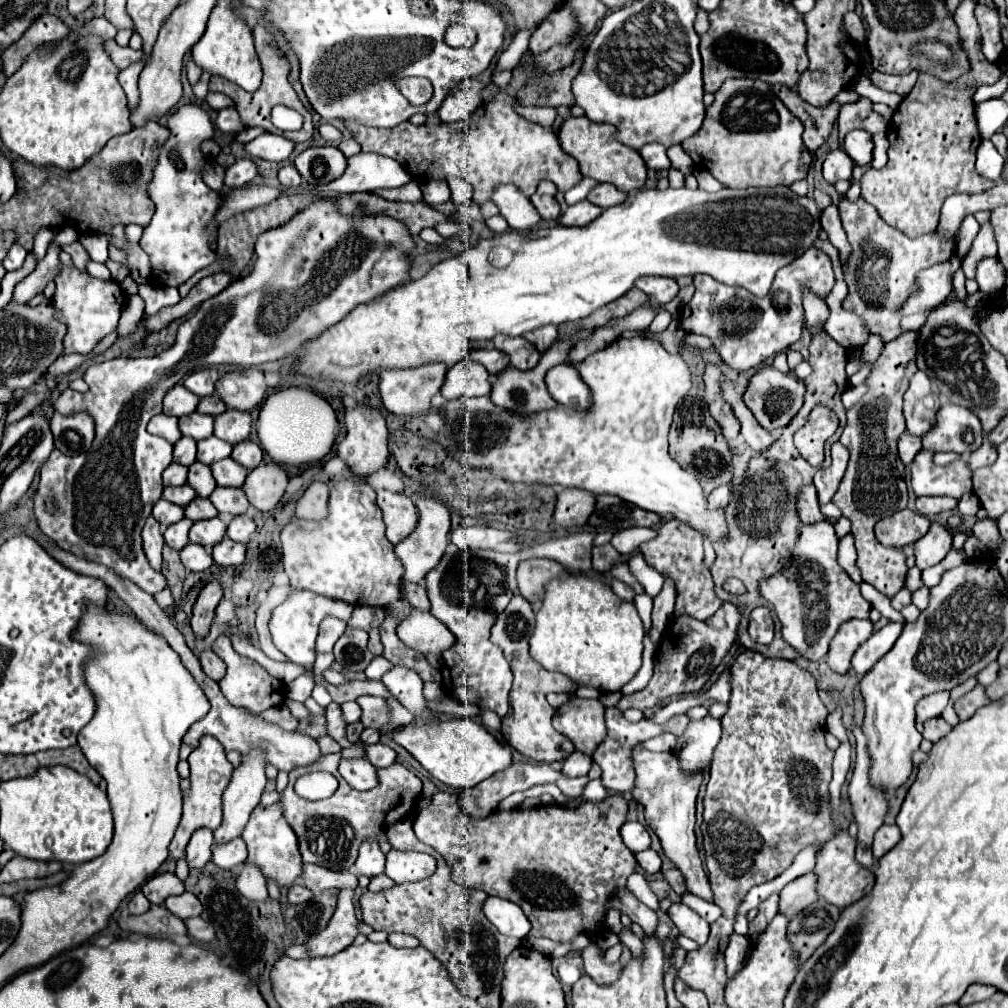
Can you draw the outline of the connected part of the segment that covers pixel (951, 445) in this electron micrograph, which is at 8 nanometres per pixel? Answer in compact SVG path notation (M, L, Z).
M943 404L935 424L921 436L923 450L971 454L983 440L981 422L973 412L955 404Z

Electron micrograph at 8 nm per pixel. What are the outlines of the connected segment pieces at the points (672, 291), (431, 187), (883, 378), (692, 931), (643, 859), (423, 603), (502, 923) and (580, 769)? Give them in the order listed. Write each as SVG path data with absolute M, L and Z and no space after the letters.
M641 276L635 286L639 290L643 290L649 298L655 296L655 300L661 302L661 304L671 302L679 292L677 280L675 278L665 278L665 276Z
M429 180L429 182L423 182L419 186L421 186L423 198L429 206L449 200L449 186L445 180Z
M917 330L901 334L897 340L885 344L883 352L875 360L869 376L865 378L867 392L863 398L847 410L847 426L841 434L843 446L847 446L851 458L849 468L841 480L839 490L833 496L833 502L839 506L845 518L851 520L851 534L855 536L857 546L857 568L861 570L863 582L875 586L887 598L893 598L905 584L907 564L905 554L893 548L885 548L877 542L873 526L907 506L907 486L905 486L905 468L897 454L897 440L905 432L903 418L903 394L909 388L911 376L917 372Z
M673 904L667 910L667 914L669 914L671 922L677 926L679 934L695 940L699 946L703 946L707 942L709 924L697 912L693 912L689 906L685 906L685 904Z
M651 848L645 850L645 852L635 854L635 858L637 858L639 866L641 866L647 874L655 874L655 872L659 872L659 868L661 868L661 858L659 858L657 852L651 850Z
M403 582L403 594L405 598L411 602L413 608L427 612L429 610L429 598L425 592L423 584L411 584L411 582Z
M489 896L483 902L483 914L505 936L513 936L513 938L523 940L531 930L527 916L521 912L521 908L517 904L509 902L509 900Z
M573 752L565 762L563 762L563 768L561 768L561 774L563 776L569 776L569 778L575 778L575 776L585 776L591 768L591 758L581 754L581 752Z

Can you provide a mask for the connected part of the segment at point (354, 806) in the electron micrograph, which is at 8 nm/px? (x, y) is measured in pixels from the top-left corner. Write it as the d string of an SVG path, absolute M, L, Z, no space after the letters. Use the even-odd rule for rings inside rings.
M329 754L329 756L323 756L323 760L319 760L319 762L291 770L289 784L279 794L279 804L283 808L285 820L297 834L299 852L301 852L303 862L311 862L311 864L339 872L339 870L349 870L353 866L353 862L357 858L357 850L365 840L371 840L371 838L377 840L385 854L391 850L391 844L387 842L385 832L389 826L403 820L413 810L413 806L417 804L417 800L421 796L423 784L403 764L393 762L387 768L377 768L379 784L375 788L359 792L343 780L337 766L339 766L339 756ZM313 770L327 770L339 780L339 788L335 790L335 794L331 798L311 802L311 800L305 800L295 794L295 790L293 790L295 780L307 772L313 772Z

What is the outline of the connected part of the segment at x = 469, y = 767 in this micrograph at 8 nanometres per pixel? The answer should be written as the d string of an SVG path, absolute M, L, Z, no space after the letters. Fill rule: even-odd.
M471 718L431 722L423 726L393 728L393 740L411 752L419 764L439 782L451 788L473 788L485 778L503 772L511 764L511 750Z

